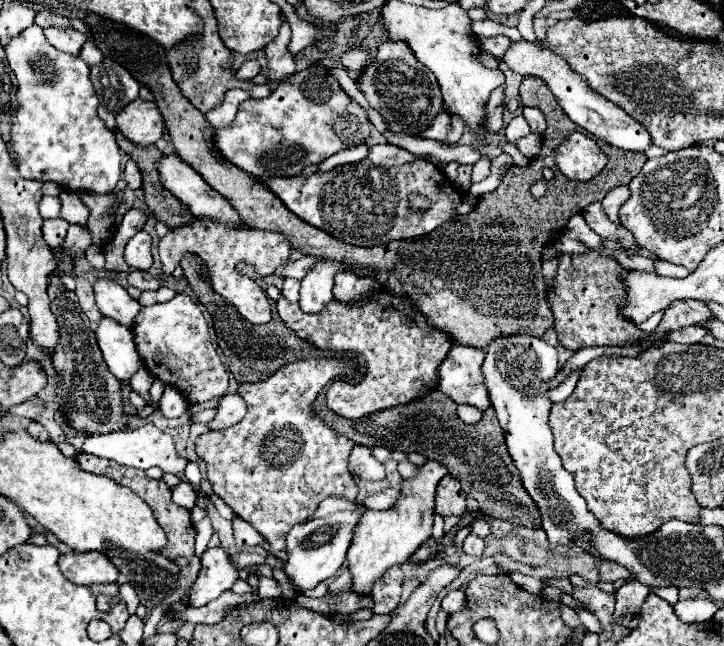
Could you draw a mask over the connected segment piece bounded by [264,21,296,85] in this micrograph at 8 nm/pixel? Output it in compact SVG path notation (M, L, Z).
M284 21L280 35L272 43L268 43L268 47L264 49L266 59L268 59L266 61L268 63L268 75L266 75L268 85L274 81L280 81L280 79L286 79L288 75L292 75L296 71L294 59L288 53L288 41L290 41L290 27Z

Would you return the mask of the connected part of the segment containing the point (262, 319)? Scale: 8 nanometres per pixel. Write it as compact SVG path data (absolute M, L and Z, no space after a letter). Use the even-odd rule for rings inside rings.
M194 219L194 223L188 223L184 227L178 227L170 231L166 237L160 239L158 243L160 251L160 261L162 261L162 271L164 275L172 275L174 267L180 263L184 253L196 253L202 257L202 261L208 265L210 275L212 275L212 287L216 293L226 297L244 319L250 323L268 323L270 321L270 303L266 293L246 275L236 271L236 263L244 261L248 265L254 265L254 269L260 275L272 275L276 267L280 267L288 257L290 257L290 243L284 239L284 235L278 235L274 231L258 231L258 229L232 229L226 225L218 225L212 221L204 219Z

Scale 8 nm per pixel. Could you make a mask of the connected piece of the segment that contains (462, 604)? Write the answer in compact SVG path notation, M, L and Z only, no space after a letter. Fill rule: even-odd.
M456 589L456 591L450 591L444 599L442 599L442 611L446 611L448 615L452 613L460 613L466 609L466 593Z

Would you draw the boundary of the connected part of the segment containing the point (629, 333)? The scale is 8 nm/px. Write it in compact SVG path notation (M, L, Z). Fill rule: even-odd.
M588 249L584 255L560 255L558 273L554 277L552 293L552 311L554 311L554 329L558 343L570 351L580 351L584 347L622 347L622 345L640 345L650 341L652 347L660 347L668 337L654 339L652 333L638 329L632 321L624 319L622 307L626 301L626 287L622 275L628 269L622 267L614 257L602 255L594 249Z

